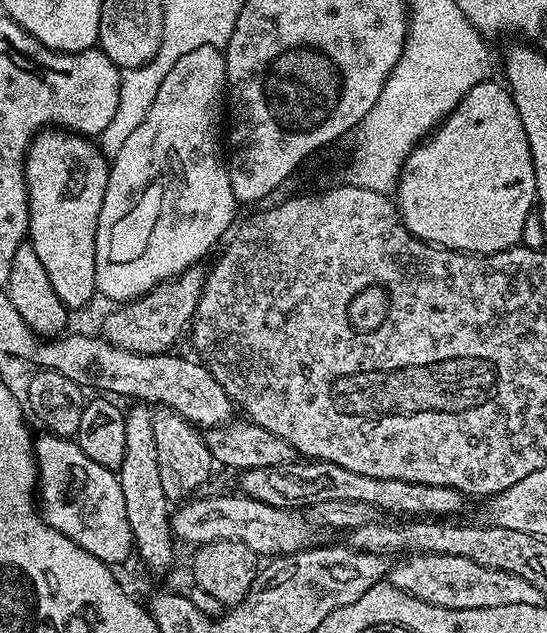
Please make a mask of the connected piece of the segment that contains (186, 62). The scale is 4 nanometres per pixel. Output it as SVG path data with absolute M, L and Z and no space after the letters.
M200 45L200 49L192 49L192 53L184 53L184 57L180 57L180 61L176 61L176 65L172 66L172 73L168 73L168 77L161 82L156 101L152 102L152 109L148 110L148 117L140 121L139 127L128 136L128 141L124 141L120 153L112 157L108 189L104 193L104 205L100 209L100 221L96 229L96 281L101 294L106 294L110 299L118 299L114 301L129 301L146 295L157 283L165 283L166 280L173 279L175 275L181 275L184 269L201 264L202 258L218 242L219 244L223 242L222 234L226 230L229 232L235 226L236 200L230 184L230 169L224 158L224 112L227 107L226 57L223 48Z

